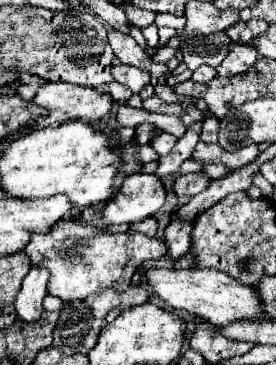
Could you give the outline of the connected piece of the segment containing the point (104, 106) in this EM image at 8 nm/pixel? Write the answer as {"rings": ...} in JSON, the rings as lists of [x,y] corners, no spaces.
{"rings":[[[44,83],[38,93],[42,93],[42,107],[48,109],[48,115],[36,121],[38,127],[56,127],[70,119],[92,123],[104,119],[112,109],[112,97],[92,87]]]}

